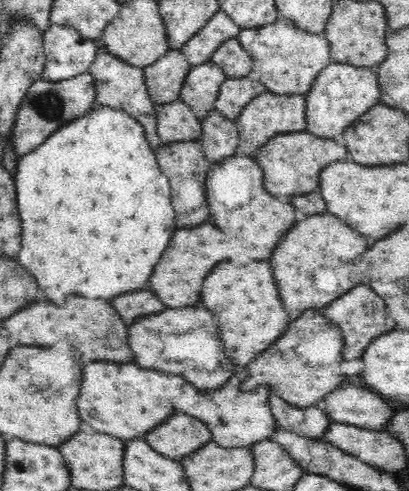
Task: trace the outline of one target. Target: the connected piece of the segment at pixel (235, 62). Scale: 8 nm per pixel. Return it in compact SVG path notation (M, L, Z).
M231 37L221 43L213 52L212 60L223 68L227 77L239 78L251 75L252 59L243 49L238 37Z

